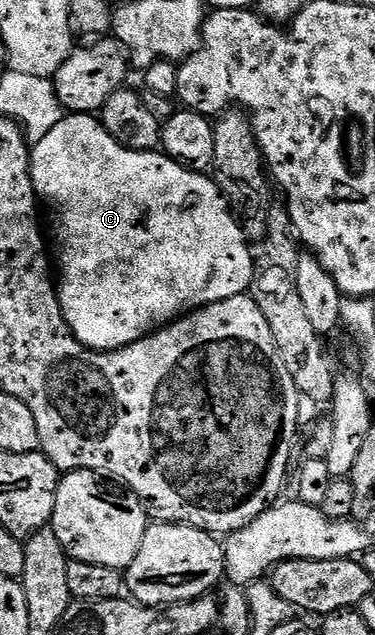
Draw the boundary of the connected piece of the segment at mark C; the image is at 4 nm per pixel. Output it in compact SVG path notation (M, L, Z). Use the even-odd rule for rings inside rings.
M68 114L59 124L53 126L45 137L33 143L31 180L35 186L36 196L46 206L48 203L52 213L55 214L53 255L57 260L57 290L63 316L69 329L77 337L77 341L81 341L91 351L116 351L125 345L133 345L137 340L144 339L147 335L158 331L160 327L166 327L168 323L183 318L192 309L208 307L210 303L248 294L251 284L255 282L257 259L253 251L251 255L252 244L248 240L242 222L237 218L226 195L219 188L218 182L210 174L191 171L186 165L178 163L176 159L171 158L162 150L134 151L121 145L103 128L102 122L94 114Z

